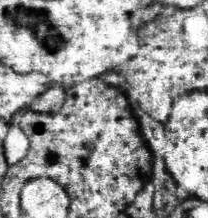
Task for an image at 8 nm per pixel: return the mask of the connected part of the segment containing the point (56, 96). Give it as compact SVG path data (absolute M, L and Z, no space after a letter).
M50 87L48 91L44 91L34 103L32 103L32 111L34 113L56 113L62 107L62 101L66 99L66 93L62 87Z

